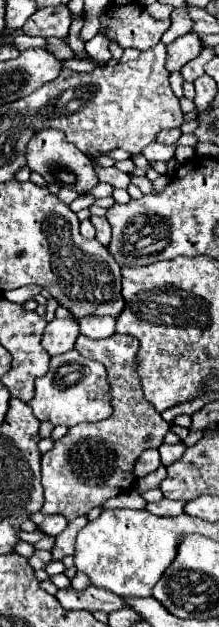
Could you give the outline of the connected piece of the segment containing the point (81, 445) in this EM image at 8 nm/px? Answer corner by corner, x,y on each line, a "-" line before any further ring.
113,334
107,340
77,338
75,348
89,360
97,360
107,368
109,384
113,388
113,414
95,424
81,424
55,442
55,448
43,454
43,506
41,514
63,514
67,520
85,516
91,508
101,506
105,500
133,490
133,466
143,450
159,448
169,424
161,418
151,402
145,400
141,376
137,374
139,340
129,334

